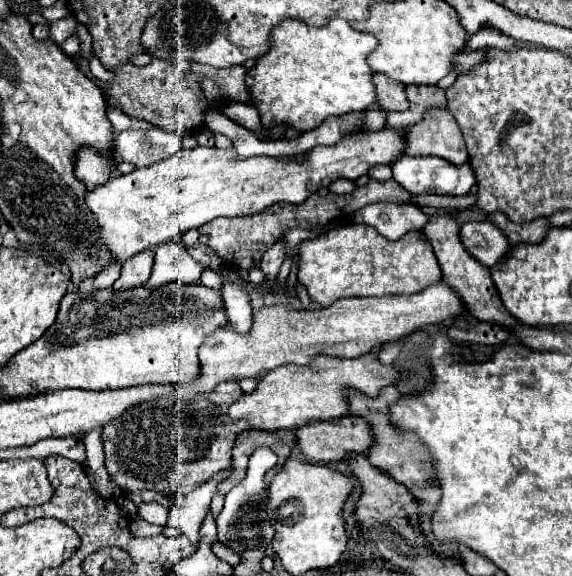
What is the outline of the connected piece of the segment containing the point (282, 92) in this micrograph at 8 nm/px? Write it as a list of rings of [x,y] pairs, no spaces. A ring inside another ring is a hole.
[[[334,17],[328,21],[328,25],[322,27],[312,27],[298,19],[288,19],[272,31],[272,41],[274,43],[270,53],[256,59],[246,73],[246,85],[250,95],[254,95],[254,105],[264,127],[286,123],[302,133],[316,129],[328,117],[366,111],[376,101],[376,87],[372,85],[374,71],[368,65],[368,55],[378,47],[378,39],[374,35],[352,29],[350,23],[342,17]]]

